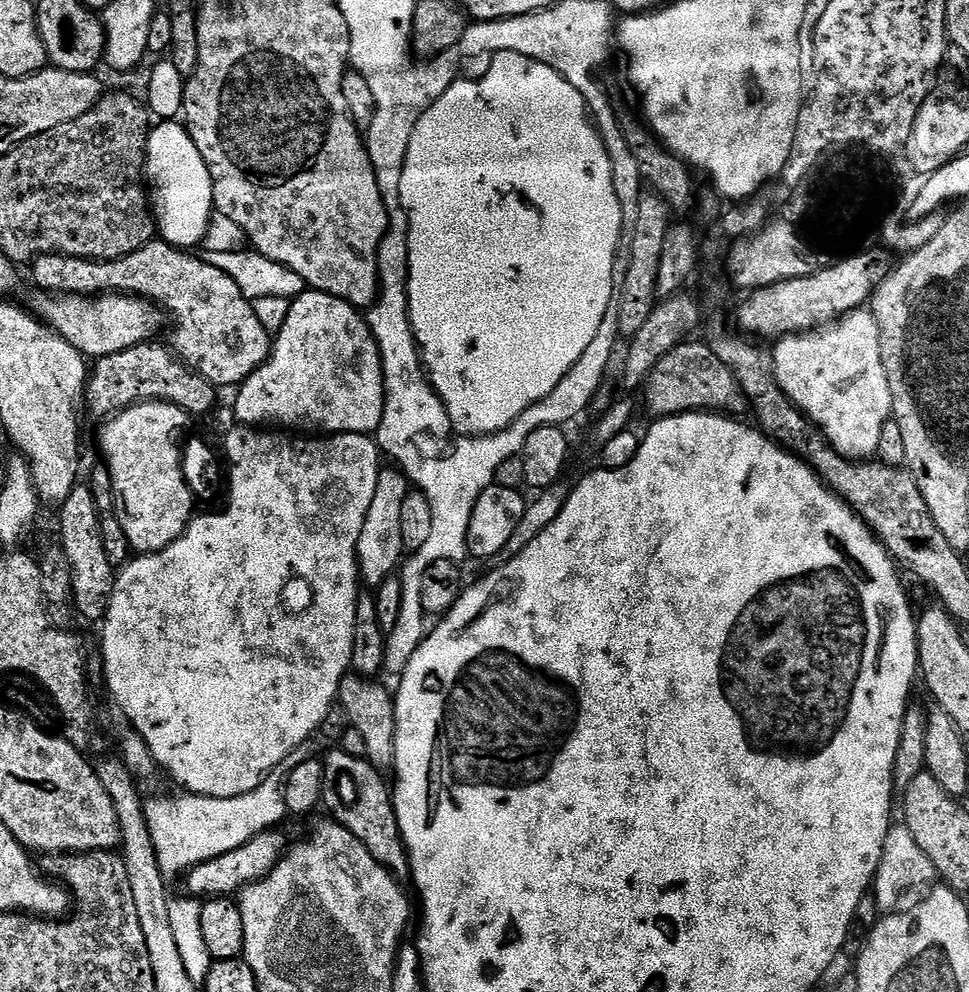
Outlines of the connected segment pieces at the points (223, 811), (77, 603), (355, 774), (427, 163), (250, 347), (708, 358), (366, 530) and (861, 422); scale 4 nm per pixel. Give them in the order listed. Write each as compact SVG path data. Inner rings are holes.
M311 743L298 746L274 766L274 770L265 778L252 792L247 792L234 798L210 798L209 796L198 796L195 794L180 794L184 796L160 796L157 800L149 799L144 805L146 822L150 826L150 834L154 842L154 850L158 854L160 868L165 877L173 878L179 874L187 873L189 868L194 868L198 864L204 864L208 860L218 858L230 850L238 850L246 842L250 842L258 834L275 829L284 816L289 815L286 806L286 796L284 785L288 782L288 775L291 772L298 772L302 763L313 759L313 745Z
M80 482L74 490L70 490L70 498L59 505L60 512L60 540L59 547L63 548L66 558L70 562L72 571L72 603L75 611L80 612L88 620L103 621L104 615L108 613L110 598L114 594L116 585L117 569L110 566L110 558L106 558L106 546L102 546L102 530L100 529L100 519L98 518L98 506L94 506L94 494L87 483Z
M334 750L328 757L323 757L322 771L322 804L328 807L328 812L335 823L342 825L370 854L374 854L374 862L378 862L385 870L391 872L397 880L404 882L409 879L410 865L408 863L408 847L404 844L404 839L398 826L396 808L392 805L392 792L390 784L384 781L385 777L379 772L370 761L352 757L350 754L341 750Z
M498 52L488 62L488 69L485 70L484 77L481 80L457 78L448 87L446 94L442 94L442 98L438 98L438 102L434 102L434 106L430 106L430 110L426 110L426 114L422 114L418 126L414 126L414 134L410 138L410 146L406 150L406 166L402 170L402 182L400 183L402 206L408 215L408 317L410 318L412 333L416 339L416 347L420 354L420 363L427 375L429 384L436 391L436 397L443 402L453 429L461 436L470 437L492 436L496 432L511 426L527 408L544 400L550 394L550 390L554 390L554 386L558 386L558 382L562 382L562 378L566 378L566 374L572 369L574 362L578 362L578 358L582 358L582 354L586 354L586 346L590 346L594 334L598 334L598 326L602 326L602 322L610 314L610 309L614 304L614 285L618 280L618 272L616 276L616 251L620 248L620 235L624 231L626 232L624 208L614 190L612 159L606 150L604 139L597 132L595 123L590 119L588 105L584 103L582 94L578 90L574 90L574 86L570 86L570 82L566 82L566 78L562 78L562 74L558 74L550 66L526 58L522 54Z
M160 238L142 246L134 254L123 256L117 260L83 260L73 256L39 256L31 261L32 280L37 289L65 296L99 296L101 294L127 294L143 296L144 299L159 304L161 309L176 325L172 328L170 347L184 365L193 368L202 378L209 380L213 386L221 389L239 386L245 378L254 374L263 364L267 364L272 355L273 337L269 335L262 323L258 322L252 309L252 301L238 290L234 278L230 274L222 274L222 270L214 266L206 266L199 255L185 254L179 248L173 248Z
M707 343L679 344L648 376L644 383L642 395L644 404L653 412L653 417L681 416L687 412L714 412L727 414L733 418L743 417L749 411L746 394L742 394L742 386L730 374L726 366L722 366L718 354L710 350Z
M392 466L381 471L378 486L374 489L374 498L370 502L370 510L366 514L366 522L362 522L362 534L358 534L356 547L356 566L360 569L361 581L369 589L379 588L382 582L386 582L386 578L390 578L401 567L402 506L409 491L408 478L403 472Z
M857 310L849 312L847 316L841 316L839 320L827 325L821 326L810 332L801 332L794 336L785 336L775 345L774 359L776 361L776 377L782 386L782 390L790 397L804 413L811 418L814 423L820 427L826 434L830 446L838 450L851 460L872 460L878 450L878 442L882 442L882 430L893 419L892 415L892 395L890 394L890 382L886 382L886 370L882 366L882 354L880 353L880 335L878 334L878 322L874 319L871 311Z

